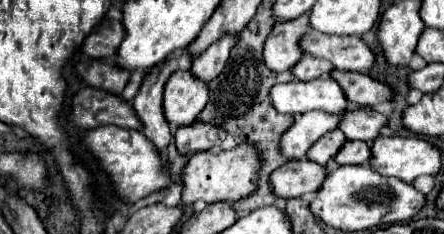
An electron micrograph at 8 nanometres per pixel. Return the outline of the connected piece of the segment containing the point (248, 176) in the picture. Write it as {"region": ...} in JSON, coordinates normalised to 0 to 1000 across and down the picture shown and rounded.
{"region":[[[538,615],[511,650],[444,650],[426,675],[408,735],[408,863],[417,880],[457,855],[466,872],[480,863],[534,863],[547,838],[561,838],[574,812],[574,735],[583,735],[583,684],[574,684],[574,650],[565,650],[561,615]]]}

